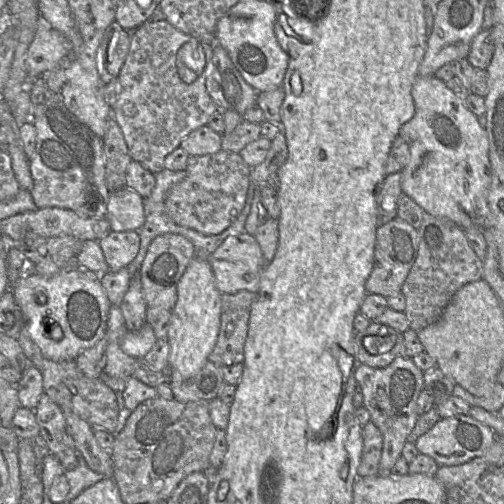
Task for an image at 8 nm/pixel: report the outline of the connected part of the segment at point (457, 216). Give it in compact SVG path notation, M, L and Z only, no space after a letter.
M434 75L418 76L412 88L415 105L414 117L399 131L409 147L409 161L402 172L401 187L405 195L413 199L426 213L454 222L462 229L473 225L483 231L494 225L494 217L488 204L491 183L489 140L486 128L478 123L478 117L470 112L443 81Z

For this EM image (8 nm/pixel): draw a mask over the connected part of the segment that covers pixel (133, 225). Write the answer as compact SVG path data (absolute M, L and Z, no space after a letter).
M134 190L111 192L107 206L111 231L139 231L145 222L143 198Z

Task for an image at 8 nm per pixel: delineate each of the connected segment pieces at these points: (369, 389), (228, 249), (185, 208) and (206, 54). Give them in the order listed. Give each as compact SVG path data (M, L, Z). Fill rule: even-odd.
M408 356L397 357L383 368L361 364L355 371L355 379L363 395L363 406L370 414L370 421L379 428L383 436L379 474L391 471L419 417L417 399L423 389L423 376L424 372Z
M243 232L228 236L207 261L210 263L215 286L220 293L234 294L240 290L258 293L260 275L267 262L254 235Z
M220 150L202 156L189 156L186 177L170 188L165 210L176 224L204 235L220 234L239 216L251 183L251 168L239 153Z
M165 19L146 20L131 36L129 51L117 76L120 92L111 115L122 130L131 159L154 175L164 169L166 156L179 147L190 132L206 125L218 110L206 89L206 75L212 52L213 48L209 43L181 32Z

